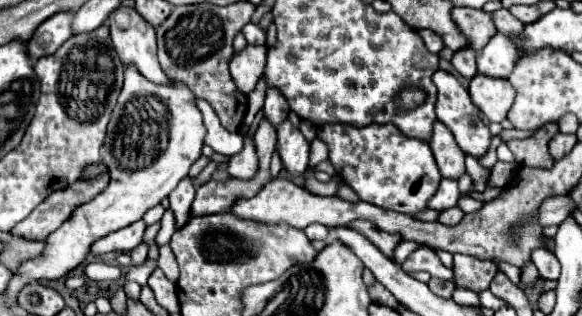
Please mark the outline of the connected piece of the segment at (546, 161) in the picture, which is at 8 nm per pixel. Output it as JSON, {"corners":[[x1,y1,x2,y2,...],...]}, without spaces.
{"corners":[[556,122,544,124,534,136,524,138,524,140,510,140,508,146,516,156,518,164,526,166,536,166,536,168,550,168,554,164,550,152,548,152,548,142,559,132]]}

